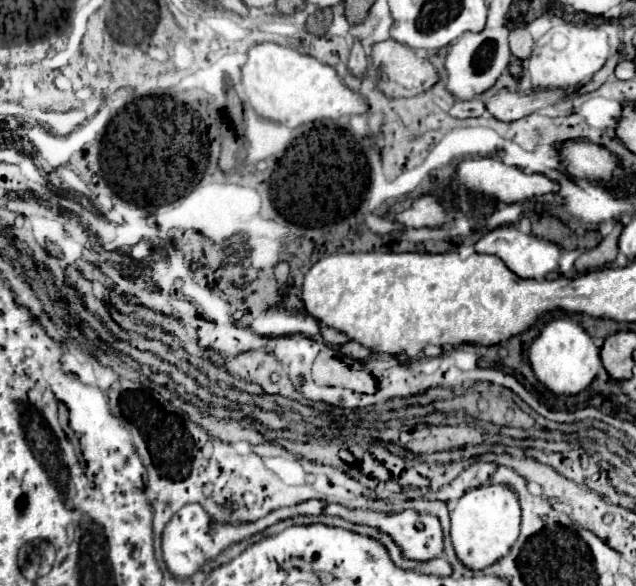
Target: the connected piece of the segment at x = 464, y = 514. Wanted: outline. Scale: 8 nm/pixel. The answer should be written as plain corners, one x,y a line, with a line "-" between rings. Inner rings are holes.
480,486
466,492
452,506
450,538
458,560
470,570
484,570
504,558
520,534
520,506
508,486

